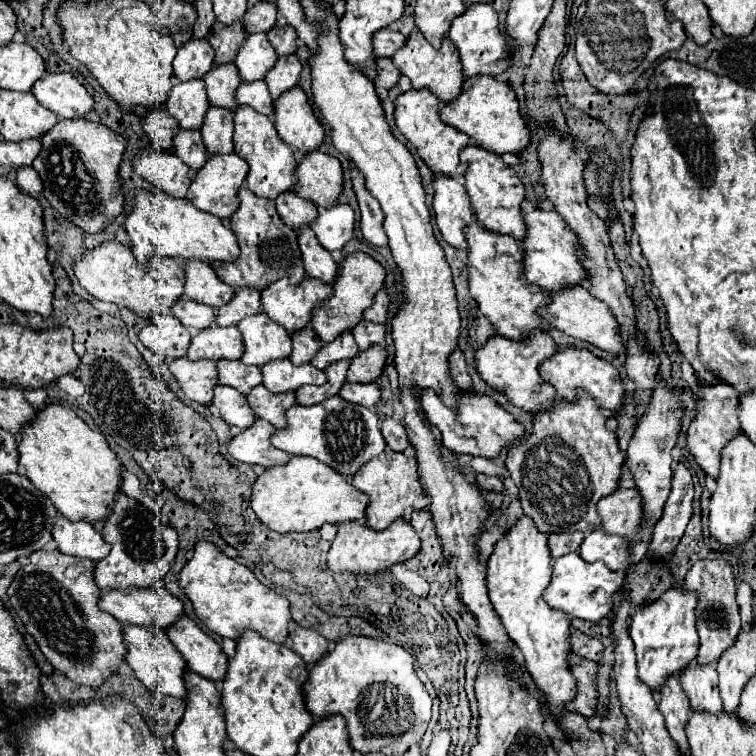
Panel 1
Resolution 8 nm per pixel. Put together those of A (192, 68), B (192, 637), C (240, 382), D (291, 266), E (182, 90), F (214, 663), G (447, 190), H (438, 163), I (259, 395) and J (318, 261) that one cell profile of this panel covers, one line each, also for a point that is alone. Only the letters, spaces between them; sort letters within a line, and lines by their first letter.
A
B F
C
D
E
G
H
I
J

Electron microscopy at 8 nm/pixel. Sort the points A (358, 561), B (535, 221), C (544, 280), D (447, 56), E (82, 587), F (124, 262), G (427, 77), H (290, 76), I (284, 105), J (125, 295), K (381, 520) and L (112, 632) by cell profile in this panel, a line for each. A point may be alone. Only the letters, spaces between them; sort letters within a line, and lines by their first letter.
A
B C
D G
E L
F J
H
I
K

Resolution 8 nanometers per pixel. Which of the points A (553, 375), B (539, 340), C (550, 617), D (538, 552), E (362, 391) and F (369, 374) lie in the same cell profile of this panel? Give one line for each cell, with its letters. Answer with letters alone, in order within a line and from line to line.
A
B
C D
E
F

